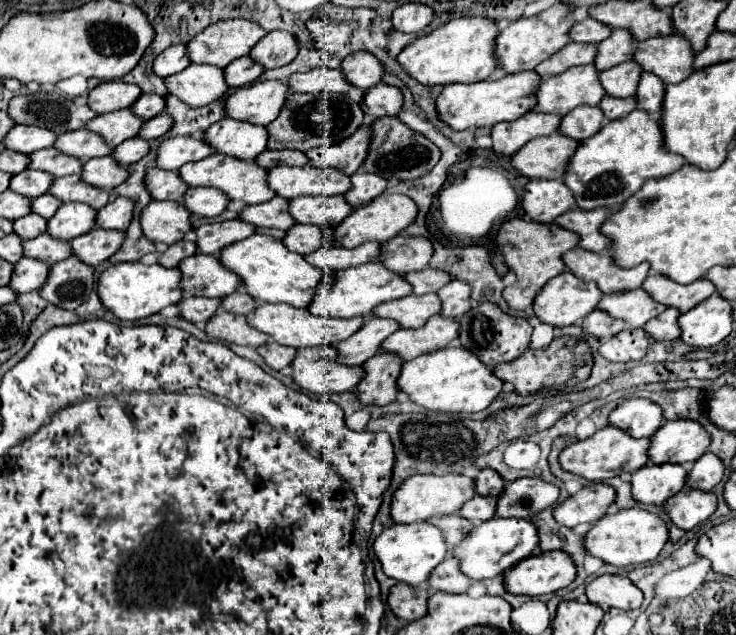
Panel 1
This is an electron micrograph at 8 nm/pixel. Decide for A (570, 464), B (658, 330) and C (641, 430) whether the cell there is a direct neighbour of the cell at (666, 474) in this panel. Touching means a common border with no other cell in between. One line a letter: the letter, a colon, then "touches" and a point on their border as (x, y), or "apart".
A: touches (640, 467)
B: apart
C: apart

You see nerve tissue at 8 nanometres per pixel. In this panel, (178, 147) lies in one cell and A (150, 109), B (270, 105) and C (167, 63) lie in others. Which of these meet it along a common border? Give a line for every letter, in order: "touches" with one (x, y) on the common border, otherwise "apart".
A: apart
B: apart
C: apart

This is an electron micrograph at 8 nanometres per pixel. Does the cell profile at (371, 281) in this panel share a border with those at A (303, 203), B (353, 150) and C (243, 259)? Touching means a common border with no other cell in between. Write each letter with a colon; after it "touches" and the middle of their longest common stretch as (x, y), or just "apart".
A: apart
B: apart
C: touches (315, 291)

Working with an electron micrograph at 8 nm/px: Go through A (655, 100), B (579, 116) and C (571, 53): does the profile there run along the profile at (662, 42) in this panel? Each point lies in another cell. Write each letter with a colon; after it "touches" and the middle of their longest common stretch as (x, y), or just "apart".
A: touches (655, 75)
B: apart
C: apart

